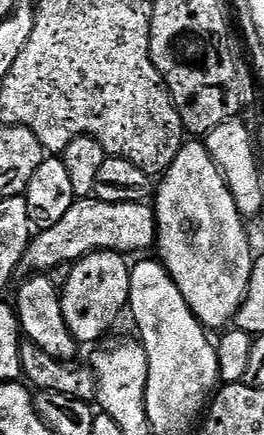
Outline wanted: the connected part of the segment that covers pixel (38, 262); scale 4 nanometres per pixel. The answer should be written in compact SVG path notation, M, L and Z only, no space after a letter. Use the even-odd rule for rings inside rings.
M78 198L66 215L45 232L37 231L28 241L22 268L28 274L47 274L62 262L75 262L91 252L140 252L156 243L156 213L151 203L102 202Z

